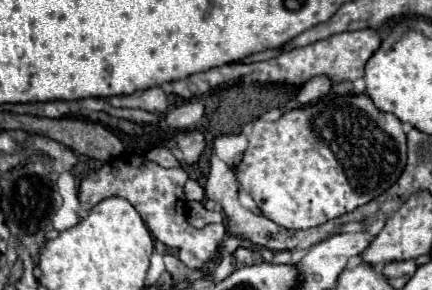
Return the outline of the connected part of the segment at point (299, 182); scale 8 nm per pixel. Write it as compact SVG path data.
M362 93L292 109L278 121L254 121L236 179L268 219L286 229L310 229L382 195L396 183L404 165L402 123L378 111Z

